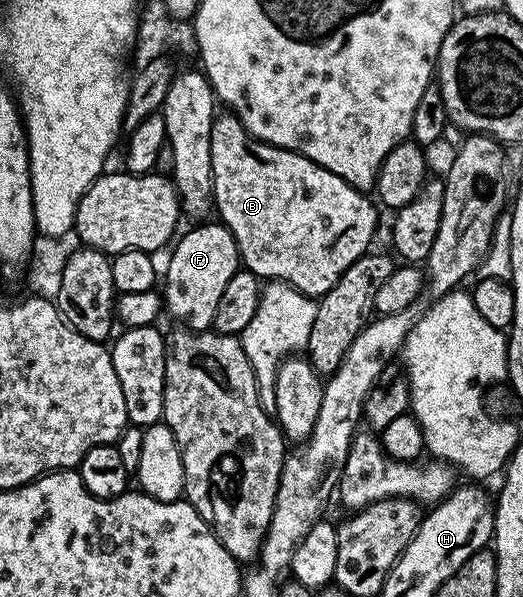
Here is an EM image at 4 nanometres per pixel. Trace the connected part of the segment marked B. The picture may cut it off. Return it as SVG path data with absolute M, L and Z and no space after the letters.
M232 113L218 114L213 121L211 129L211 169L213 170L213 201L212 206L218 211L220 222L235 237L235 245L241 254L241 263L244 270L250 271L262 281L280 281L289 284L297 291L302 291L304 295L310 297L320 297L325 294L339 281L339 277L360 255L366 254L370 250L369 242L373 239L373 234L377 231L377 211L374 200L364 191L356 191L343 177L315 165L315 161L304 159L297 151L288 151L282 147L276 147L270 143L265 143L262 139L256 139L250 131Z

